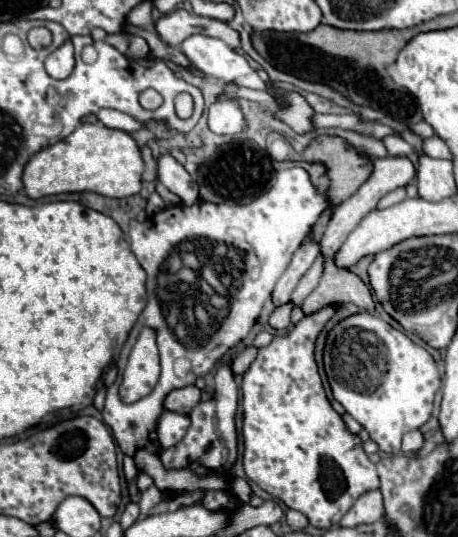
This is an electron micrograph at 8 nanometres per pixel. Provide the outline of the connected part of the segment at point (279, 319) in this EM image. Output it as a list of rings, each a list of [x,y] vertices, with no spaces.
[[[284,303],[280,307],[276,307],[270,315],[270,325],[274,329],[288,329],[290,327],[290,311],[292,311],[292,303]]]

